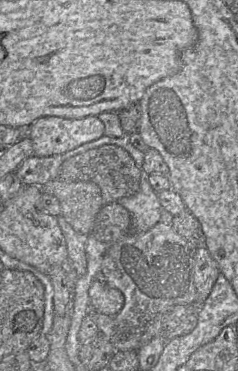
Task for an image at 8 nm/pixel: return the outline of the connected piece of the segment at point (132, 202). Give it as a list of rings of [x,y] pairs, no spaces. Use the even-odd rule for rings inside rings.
[[[142,172],[140,189],[135,195],[117,201],[130,213],[130,231],[133,233],[146,232],[160,221],[163,208],[148,181],[148,175]]]

